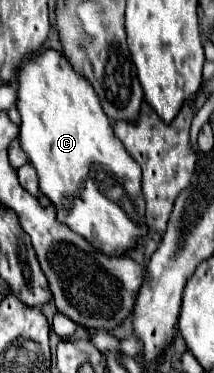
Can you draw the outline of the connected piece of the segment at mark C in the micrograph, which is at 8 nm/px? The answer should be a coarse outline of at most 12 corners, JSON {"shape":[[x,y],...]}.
{"shape":[[61,52],[17,78],[19,140],[59,222],[149,236],[139,164]]}

